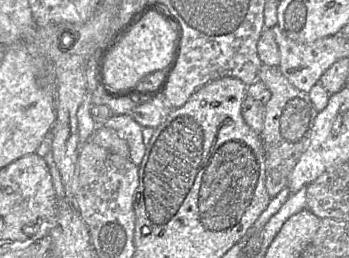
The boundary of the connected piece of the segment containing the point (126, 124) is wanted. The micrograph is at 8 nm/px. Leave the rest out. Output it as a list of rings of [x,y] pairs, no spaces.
[[[113,115],[104,124],[98,126],[112,128],[120,137],[124,138],[130,149],[129,159],[139,167],[147,146],[143,141],[143,127],[131,115]]]

